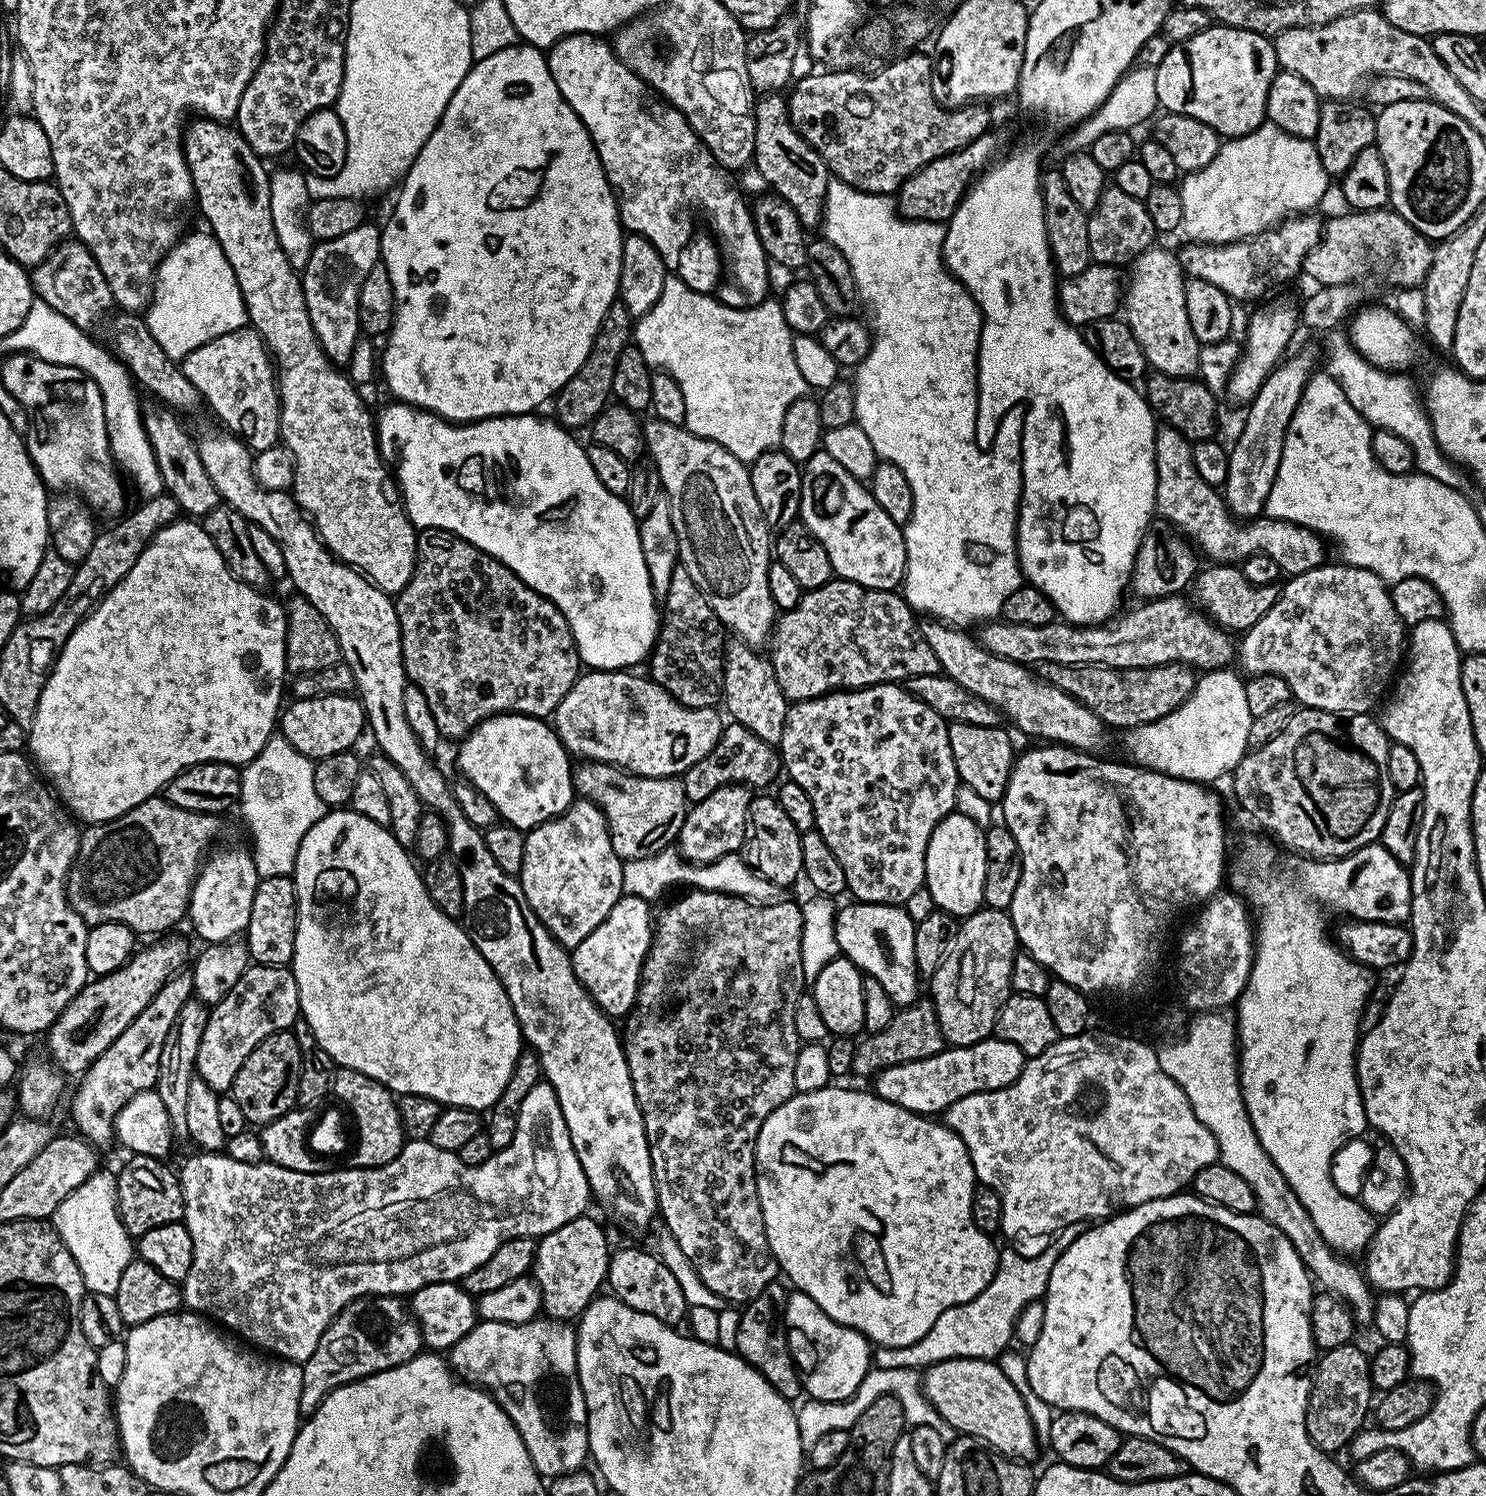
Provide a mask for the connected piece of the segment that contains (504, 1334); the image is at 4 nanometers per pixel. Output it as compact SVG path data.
M551 1318L525 1324L480 1320L450 1349L446 1360L465 1384L475 1384L494 1397L514 1422L541 1477L565 1476L585 1467L590 1456L588 1411L578 1378L576 1329L571 1323Z

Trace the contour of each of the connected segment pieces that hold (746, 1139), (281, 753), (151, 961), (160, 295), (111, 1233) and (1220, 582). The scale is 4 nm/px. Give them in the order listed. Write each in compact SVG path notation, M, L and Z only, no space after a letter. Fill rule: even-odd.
M692 890L687 893L689 896L685 900L680 900L677 904L672 904L664 912L664 917L657 919L654 924L654 931L652 934L652 945L644 959L644 965L640 971L640 992L636 996L637 1005L642 1009L656 1008L659 1004L664 1004L668 999L673 996L676 1000L681 1000L682 1003L677 1006L676 1013L673 1016L648 1016L636 1029L633 1030L629 1036L623 1037L622 1043L624 1045L624 1053L626 1054L626 1062L630 1070L630 1078L634 1086L634 1094L638 1106L642 1110L642 1118L644 1119L644 1129L646 1130L646 1138L650 1146L650 1162L652 1163L652 1173L654 1174L654 1182L656 1183L656 1203L658 1205L658 1216L666 1227L667 1235L673 1236L678 1242L678 1246L682 1250L682 1254L686 1254L686 1258L696 1268L698 1278L702 1278L702 1282L706 1287L721 1296L725 1302L731 1302L736 1306L743 1306L748 1301L758 1298L758 1294L762 1294L762 1290L766 1290L766 1286L770 1286L777 1279L778 1265L776 1263L776 1255L770 1250L768 1239L766 1238L766 1226L762 1218L762 1206L758 1198L758 1186L756 1185L756 1139L762 1130L762 1122L774 1110L778 1110L778 1106L782 1106L791 1096L795 1096L797 1091L794 1086L794 1062L798 1062L798 1050L802 1046L802 1041L798 1038L798 1030L794 1030L794 1006L798 1006L798 998L805 991L806 981L802 974L802 932L804 926L804 909L799 903L791 904L786 898L781 899L779 902L771 903L753 903L750 900L744 899L741 896L729 896L722 892L705 892Z
M279 734L271 736L260 753L243 765L238 812L248 823L248 832L252 835L252 861L261 880L295 873L302 838L306 838L310 826L326 814L326 805L318 798L318 790L314 790L315 769L313 761L298 754L298 750Z
M168 934L157 939L160 941L150 945L149 948L141 947L123 968L112 975L102 976L85 984L84 989L64 1007L60 1017L52 1023L52 1027L46 1033L47 1055L61 1072L83 1074L108 1049L110 1042L114 1042L114 1038L118 1038L118 1034L122 1034L122 1030L126 1030L126 1026L130 1026L130 1022L134 1022L138 1018L138 1014L142 1014L142 1010L146 1010L146 1006L154 998L154 994L158 994L158 990L162 990L165 982L189 963L187 942L180 936L172 935L176 934Z
M207 231L196 232L183 240L184 237L173 244L156 268L152 299L146 309L150 334L158 338L158 346L166 350L168 357L177 362L183 361L184 356L190 354L190 350L198 350L198 346L248 324L248 311L238 290L238 278L234 278L234 270L230 262L226 262L226 254L222 254L222 246L218 246L216 239Z
M97 1172L74 1194L70 1194L58 1206L58 1210L50 1218L50 1223L70 1254L74 1254L74 1262L78 1262L78 1270L84 1279L84 1287L89 1292L116 1295L118 1278L122 1278L122 1270L134 1258L134 1240L128 1235L122 1222L120 1212L116 1208L117 1173Z
M1213 563L1212 568L1197 571L1190 585L1190 596L1204 612L1221 628L1233 634L1243 634L1254 626L1254 622L1262 619L1262 614L1274 606L1280 596L1280 588L1276 584L1255 584L1248 581L1246 574L1236 564Z

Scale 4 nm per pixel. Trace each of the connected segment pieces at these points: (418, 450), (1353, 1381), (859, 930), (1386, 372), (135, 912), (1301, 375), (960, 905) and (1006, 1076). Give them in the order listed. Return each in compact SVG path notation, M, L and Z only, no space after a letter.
M391 403L375 417L376 441L382 446L392 444L393 450L396 451L394 476L398 481L404 511L408 513L417 529L436 528L439 532L453 532L458 538L478 546L478 550L490 554L496 560L501 560L515 576L522 578L522 582L526 582L526 586L533 588L538 595L545 596L566 618L576 643L576 652L580 655L581 665L592 670L604 669L614 672L635 669L635 664L640 664L643 660L645 663L652 649L656 647L662 620L658 615L658 597L652 592L646 558L642 554L638 518L628 507L627 499L610 494L610 490L606 490L606 486L598 482L598 474L594 474L590 466L585 445L583 443L580 445L572 437L575 435L557 423L555 419L539 420L539 415L536 414L492 416L489 420L474 420L470 424L458 424L451 420L444 420L425 408L415 408L413 404Z
M1353 1342L1334 1346L1334 1350L1324 1352L1315 1361L1310 1379L1312 1389L1308 1395L1306 1410L1306 1430L1310 1442L1324 1452L1336 1454L1339 1448L1347 1449L1356 1439L1357 1432L1365 1427L1364 1419L1369 1419L1374 1404L1374 1389L1370 1382L1370 1356Z
M851 902L843 909L842 907L836 914L836 947L841 953L848 959L855 968L859 968L864 976L873 976L878 978L879 984L882 986L882 990L886 990L886 994L890 994L893 1004L897 1006L907 1006L909 1004L916 1003L918 997L921 995L920 983L922 983L922 977L916 970L916 955L914 954L914 934L916 933L917 921L910 918L910 914L902 907L894 904L862 904L859 902Z
M1343 327L1332 328L1323 333L1324 360L1328 375L1334 378L1342 386L1342 394L1346 394L1350 406L1362 414L1367 424L1373 429L1391 430L1398 434L1414 450L1415 471L1421 476L1429 476L1438 482L1442 482L1451 488L1457 488L1459 492L1467 493L1470 480L1457 465L1453 464L1447 456L1441 452L1438 442L1434 438L1432 423L1428 417L1428 409L1424 406L1421 393L1416 392L1412 380L1400 370L1379 368L1370 363L1362 353L1352 344L1352 337Z
M157 794L118 818L107 820L104 824L87 825L81 831L76 861L68 872L66 891L72 909L89 926L118 922L137 934L164 934L175 929L172 927L180 919L185 919L192 887L209 851L208 843L220 832L220 820L219 815L211 812L182 810Z
M1300 352L1297 356L1291 356L1273 368L1247 405L1244 429L1241 430L1236 445L1231 445L1228 454L1230 474L1226 485L1226 503L1232 515L1241 522L1255 520L1264 512L1264 503L1270 498L1270 490L1282 462L1282 446L1286 442L1290 418L1294 418L1294 410L1298 410L1304 387L1314 374L1310 353Z
M952 811L949 816L942 818L942 822L938 822L934 834L930 834L926 850L924 883L930 890L937 909L957 918L974 914L984 904L988 841L985 829L980 829L976 822L973 817Z
M989 1038L969 1048L945 1047L943 1052L918 1062L906 1062L877 1072L874 1091L886 1102L894 1102L911 1112L940 1114L958 1098L1005 1088L1022 1074L1026 1057L1014 1042Z

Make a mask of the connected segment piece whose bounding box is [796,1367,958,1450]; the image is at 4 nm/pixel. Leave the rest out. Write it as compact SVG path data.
M873 1367L866 1374L866 1378L862 1378L858 1390L850 1398L845 1400L808 1398L799 1405L796 1421L798 1422L798 1434L802 1438L802 1446L805 1450L812 1448L814 1442L818 1442L818 1438L822 1438L822 1434L830 1434L830 1430L851 1429L852 1425L858 1422L862 1410L866 1410L866 1406L870 1406L870 1402L874 1402L883 1396L896 1396L898 1402L902 1402L904 1419L909 1425L931 1426L933 1430L938 1430L938 1435L942 1437L942 1442L946 1442L948 1445L956 1440L958 1434L954 1430L954 1426L946 1423L936 1413L936 1407L924 1397L921 1377L915 1371L907 1368Z

